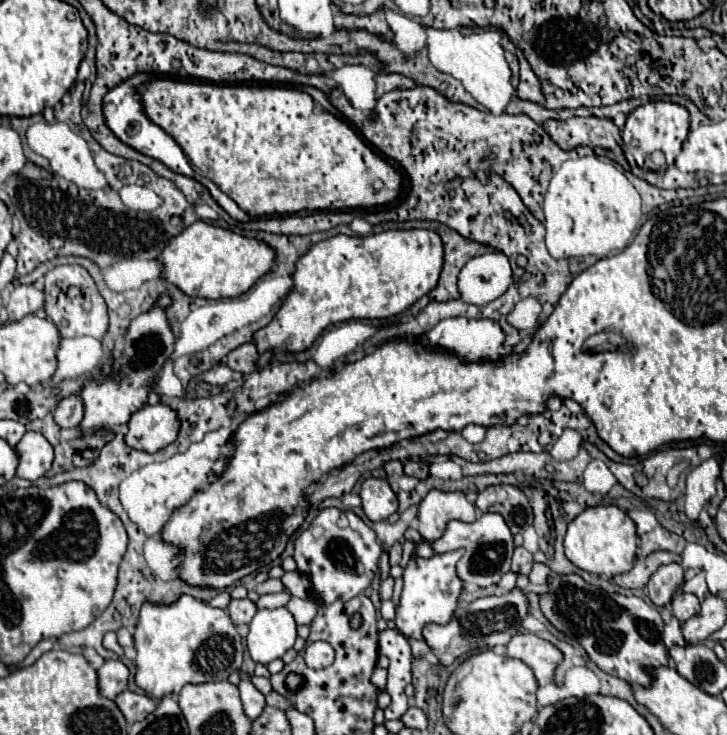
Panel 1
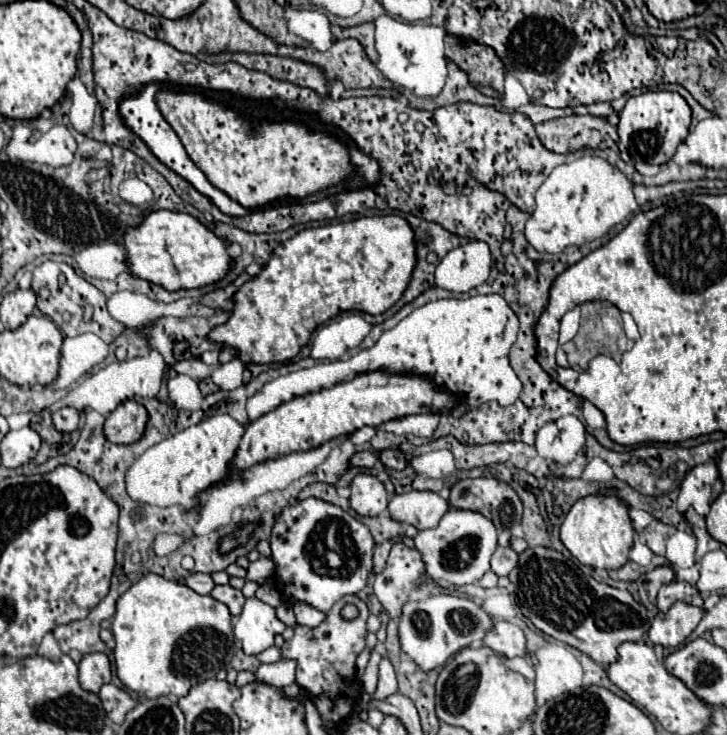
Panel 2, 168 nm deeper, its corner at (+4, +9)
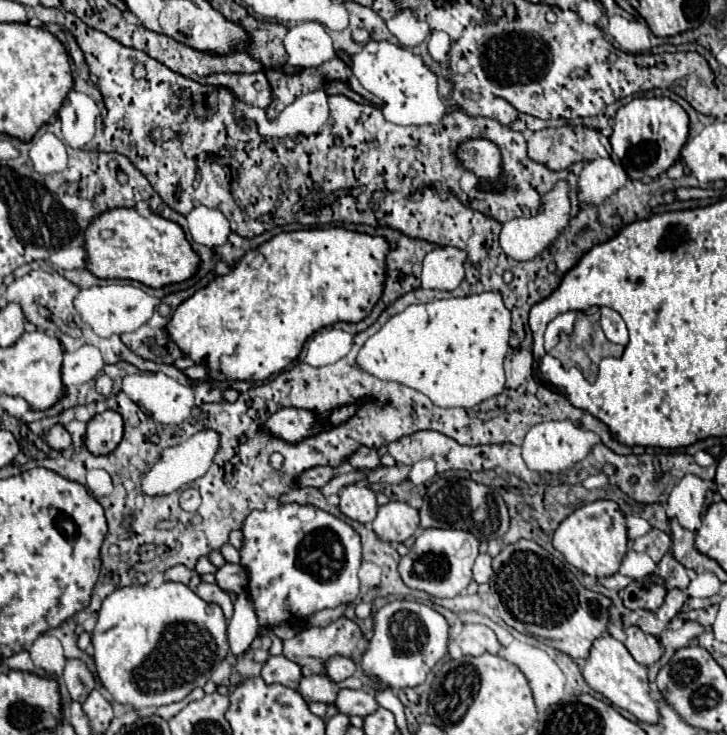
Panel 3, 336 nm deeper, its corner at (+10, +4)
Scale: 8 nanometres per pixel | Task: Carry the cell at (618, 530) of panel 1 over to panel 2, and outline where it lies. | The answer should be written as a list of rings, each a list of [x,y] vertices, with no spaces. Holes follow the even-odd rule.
[[[589,495],[579,499],[567,513],[561,525],[561,541],[573,557],[583,565],[601,567],[601,569],[619,569],[629,561],[629,549],[633,545],[633,523],[627,513],[627,503],[619,497]]]

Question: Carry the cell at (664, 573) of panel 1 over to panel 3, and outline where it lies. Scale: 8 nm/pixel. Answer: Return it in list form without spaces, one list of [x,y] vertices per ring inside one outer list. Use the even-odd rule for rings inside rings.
[[[633,580],[625,590],[623,590],[623,604],[629,610],[657,610],[663,604],[665,598],[665,586],[663,584],[653,584],[647,580]]]

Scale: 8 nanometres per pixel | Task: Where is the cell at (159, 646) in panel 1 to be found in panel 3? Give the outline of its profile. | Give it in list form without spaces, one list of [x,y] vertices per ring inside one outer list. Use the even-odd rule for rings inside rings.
[[[165,582],[159,588],[151,586],[127,586],[117,588],[103,600],[99,610],[99,620],[93,630],[95,666],[103,686],[109,690],[115,702],[131,704],[135,708],[173,704],[189,696],[195,688],[205,686],[211,672],[229,654],[227,644],[227,620],[217,604],[207,604],[195,592],[177,582]]]

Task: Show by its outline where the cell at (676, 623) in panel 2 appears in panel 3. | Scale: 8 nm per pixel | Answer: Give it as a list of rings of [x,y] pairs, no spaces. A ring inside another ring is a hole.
[[[629,626],[625,632],[627,632],[625,646],[639,664],[651,666],[663,656],[665,648],[657,636],[645,634],[639,626]]]

